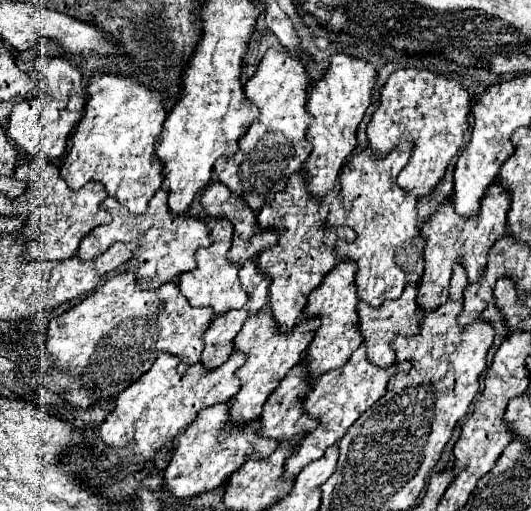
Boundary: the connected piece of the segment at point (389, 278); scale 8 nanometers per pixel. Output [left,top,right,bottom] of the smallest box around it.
[328,139,424,307]

